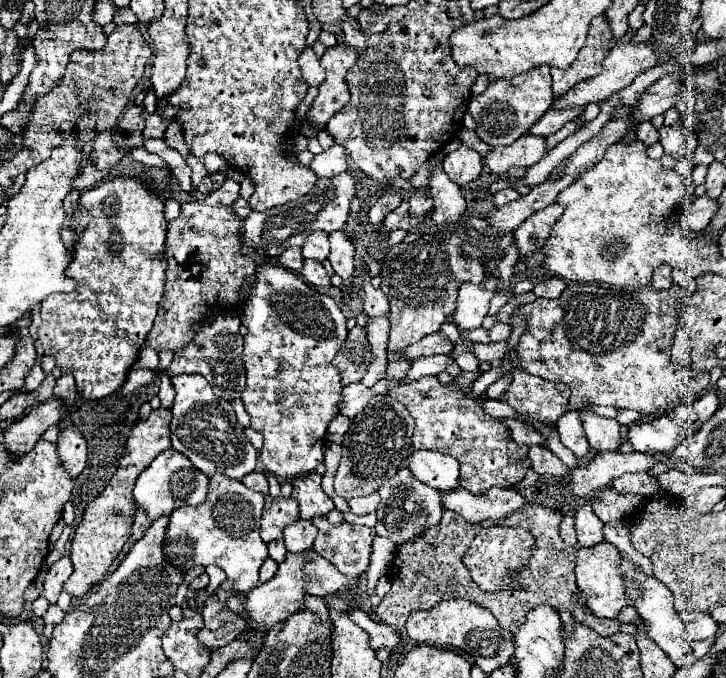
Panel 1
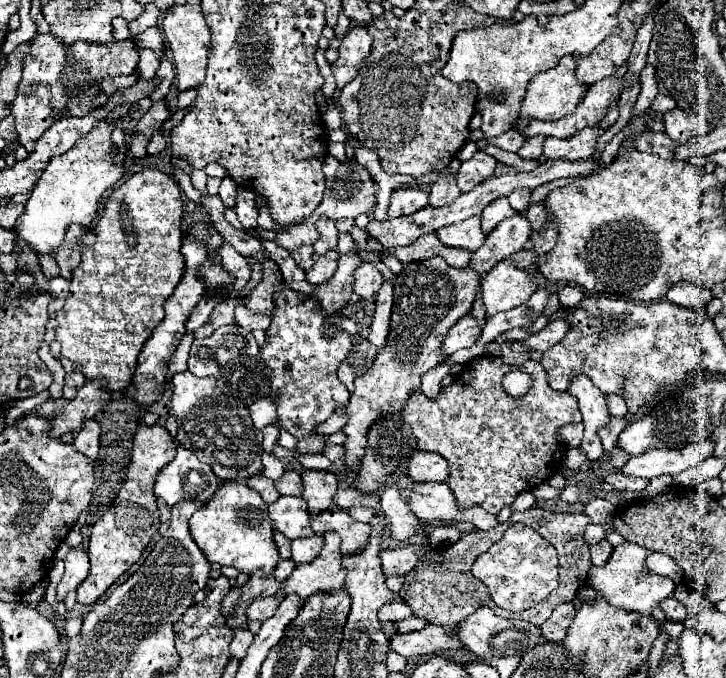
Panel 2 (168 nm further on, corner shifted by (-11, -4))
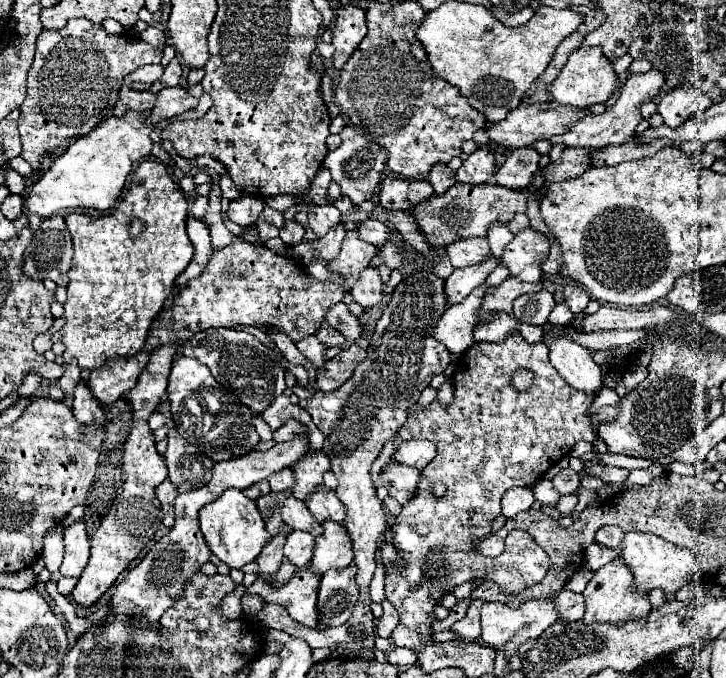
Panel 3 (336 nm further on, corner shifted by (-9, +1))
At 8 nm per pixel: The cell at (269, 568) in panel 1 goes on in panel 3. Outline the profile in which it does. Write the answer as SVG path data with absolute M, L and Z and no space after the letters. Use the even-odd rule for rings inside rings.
M284 557L284 559L282 559L282 567L280 567L280 571L276 573L276 583L282 585L282 583L290 581L290 579L294 577L294 571L296 571L296 567Z

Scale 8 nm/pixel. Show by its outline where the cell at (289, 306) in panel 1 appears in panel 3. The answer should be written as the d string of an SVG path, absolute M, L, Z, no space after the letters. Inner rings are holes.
M310 335L310 337L304 337L304 339L300 339L298 343L296 343L296 347L298 347L298 351L314 365L314 369L318 371L318 369L322 369L330 359L326 357L326 349L328 349L328 345L324 345L324 343L320 343L320 339L316 337L316 335Z

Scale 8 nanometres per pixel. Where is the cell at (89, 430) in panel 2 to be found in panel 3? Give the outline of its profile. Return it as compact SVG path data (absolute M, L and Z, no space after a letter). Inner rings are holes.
M80 381L74 389L74 399L72 399L72 409L74 417L80 425L94 425L96 429L104 427L104 409L94 401L90 389L86 389L86 383Z

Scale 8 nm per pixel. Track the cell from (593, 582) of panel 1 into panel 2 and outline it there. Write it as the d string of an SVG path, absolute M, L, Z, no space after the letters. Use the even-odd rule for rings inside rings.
M624 542L620 546L614 548L610 560L606 566L592 566L588 572L588 584L594 590L600 590L608 602L612 602L614 606L628 610L628 612L640 612L640 614L650 614L654 606L658 606L664 598L672 596L672 592L676 590L676 582L672 578L660 576L652 570L648 570L646 566L646 558L652 554L652 550L634 544L634 542Z

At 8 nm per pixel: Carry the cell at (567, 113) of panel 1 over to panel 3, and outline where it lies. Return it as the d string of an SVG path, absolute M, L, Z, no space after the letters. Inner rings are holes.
M520 147L510 153L504 165L496 171L496 183L508 189L526 189L530 185L532 173L538 171L540 153L532 147Z

